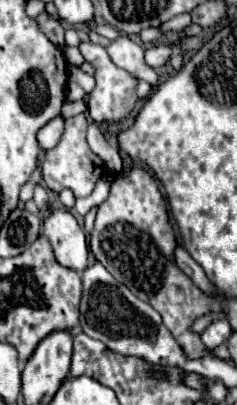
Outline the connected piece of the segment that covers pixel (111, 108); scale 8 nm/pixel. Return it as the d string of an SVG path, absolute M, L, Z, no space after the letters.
M84 41L84 43L80 43L80 53L94 67L94 79L96 79L96 87L88 93L88 101L86 101L86 105L88 105L88 117L94 123L116 123L116 121L128 117L132 113L136 101L138 101L138 95L136 95L138 77L134 77L128 71L116 67L112 63L112 59L108 57L106 49L100 47L100 45Z

